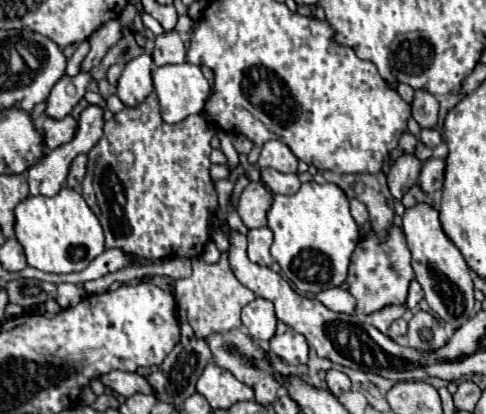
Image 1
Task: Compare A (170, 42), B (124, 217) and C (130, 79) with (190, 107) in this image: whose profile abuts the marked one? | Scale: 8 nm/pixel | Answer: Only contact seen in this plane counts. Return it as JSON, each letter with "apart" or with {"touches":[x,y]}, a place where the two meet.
{"A":{"touches":[170,63]},"B":{"touches":[162,116]},"C":{"touches":[152,79]}}

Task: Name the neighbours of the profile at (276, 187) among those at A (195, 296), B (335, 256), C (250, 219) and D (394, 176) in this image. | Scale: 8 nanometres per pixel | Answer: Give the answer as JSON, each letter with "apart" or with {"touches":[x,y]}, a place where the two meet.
{"A":"apart","B":{"touches":[289,194]},"C":{"touches":[267,187]},"D":"apart"}

